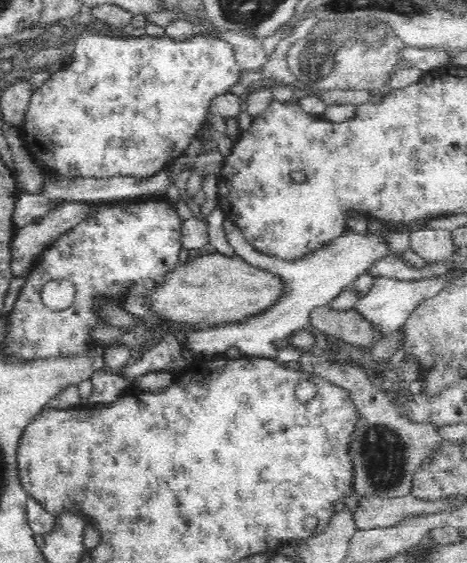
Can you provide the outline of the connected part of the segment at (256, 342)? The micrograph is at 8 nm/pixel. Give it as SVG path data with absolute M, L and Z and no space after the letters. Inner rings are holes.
M226 217L224 231L228 242L234 247L237 257L259 270L267 271L286 283L286 291L268 310L259 315L251 316L245 323L229 323L219 327L202 328L199 332L191 333L186 337L186 347L190 347L196 359L216 357L225 354L225 351L236 345L242 355L251 357L265 357L273 359L281 349L279 343L294 335L296 331L308 329L311 312L316 307L330 306L347 284L359 276L364 275L375 261L384 259L388 255L387 244L377 235L359 235L359 233L344 233L339 239L320 247L319 251L311 252L305 259L287 261L276 259L269 255L258 253L251 244L247 243L243 233L235 223Z

